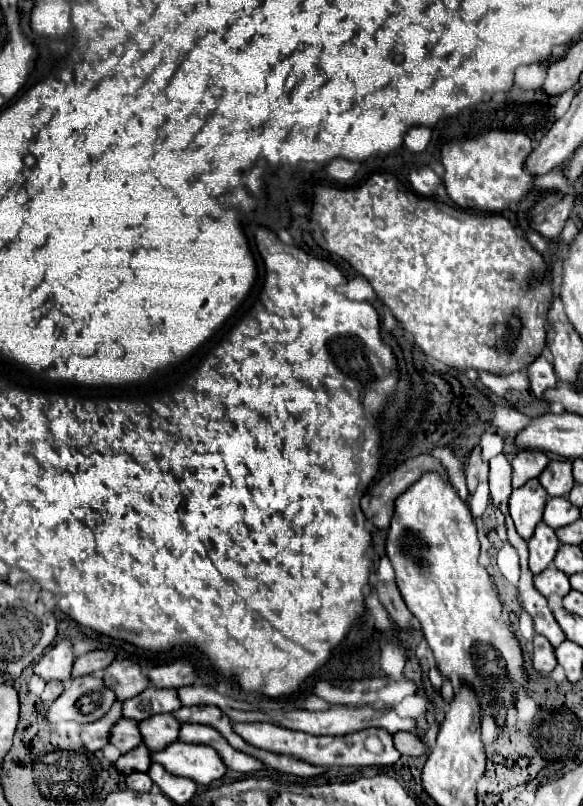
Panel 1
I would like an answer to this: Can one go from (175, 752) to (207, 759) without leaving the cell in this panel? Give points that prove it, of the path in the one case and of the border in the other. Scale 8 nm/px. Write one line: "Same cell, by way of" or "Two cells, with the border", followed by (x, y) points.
Same cell, by way of (190, 752)

